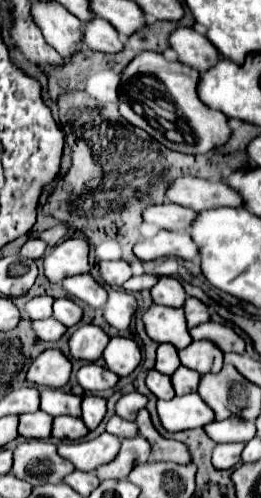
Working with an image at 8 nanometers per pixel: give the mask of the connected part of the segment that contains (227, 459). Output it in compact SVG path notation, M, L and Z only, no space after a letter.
M217 444L217 448L213 450L213 466L217 470L229 470L235 464L241 462L241 452L243 452L243 444Z

